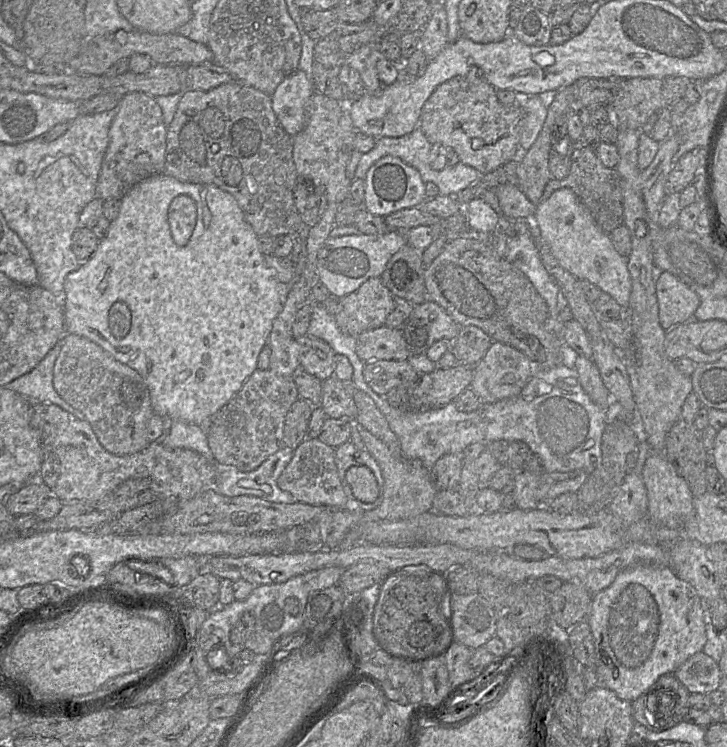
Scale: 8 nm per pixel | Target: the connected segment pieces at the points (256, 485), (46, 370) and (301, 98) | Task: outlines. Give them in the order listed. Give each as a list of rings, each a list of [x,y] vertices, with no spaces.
[[[282,446],[250,472],[242,472],[234,466],[219,466],[215,490],[228,497],[248,495],[269,502],[293,504],[297,502],[296,498],[281,490],[277,483],[293,455],[293,449]]]
[[[61,339],[29,373],[13,380],[6,387],[27,398],[32,403],[54,404],[79,420],[86,420],[78,409],[65,402],[53,385],[55,361],[60,353]]]
[[[298,69],[286,77],[270,96],[272,109],[290,136],[304,129],[307,122],[306,103],[314,93],[312,77]]]

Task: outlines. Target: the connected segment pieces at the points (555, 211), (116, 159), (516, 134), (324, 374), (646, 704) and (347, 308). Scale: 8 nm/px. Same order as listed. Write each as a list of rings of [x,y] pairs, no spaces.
[[[558,189],[548,199],[540,201],[531,221],[536,234],[565,270],[608,293],[623,309],[628,306],[631,293],[628,258],[615,250],[609,235],[598,227],[588,209],[571,189]]]
[[[142,92],[122,96],[109,129],[109,144],[98,175],[95,198],[120,200],[138,182],[163,173],[167,127],[154,97]]]
[[[471,66],[465,76],[455,76],[440,84],[424,103],[418,123],[427,140],[451,147],[457,153],[460,162],[478,170],[481,175],[491,172],[499,166],[518,158],[520,152],[520,133],[523,109],[520,102],[512,105],[502,104],[496,95],[496,89],[484,78],[480,69]]]
[[[306,335],[298,339],[301,344],[300,365],[303,369],[320,379],[334,376],[336,352],[324,340]]]
[[[665,674],[631,702],[633,719],[650,731],[666,731],[684,721],[690,694],[674,674]]]
[[[381,277],[369,278],[357,290],[340,298],[340,303],[341,309],[335,315],[337,325],[344,334],[355,337],[384,325],[388,315],[396,309],[394,296]]]

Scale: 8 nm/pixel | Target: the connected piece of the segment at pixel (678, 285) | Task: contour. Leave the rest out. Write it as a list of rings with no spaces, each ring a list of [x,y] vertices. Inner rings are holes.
[[[668,271],[657,277],[656,295],[659,322],[665,330],[692,320],[700,304],[698,294]]]

